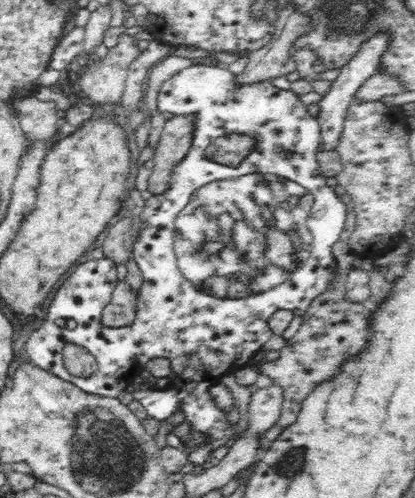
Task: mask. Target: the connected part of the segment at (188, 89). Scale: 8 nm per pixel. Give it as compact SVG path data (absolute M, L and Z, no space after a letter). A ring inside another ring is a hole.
M195 64L191 67L186 67L185 69L183 69L183 71L179 71L179 73L176 73L175 75L173 75L173 77L167 79L167 81L165 81L165 83L163 83L163 85L161 86L161 89L158 93L158 111L168 111L169 113L173 113L175 116L195 114L195 129L193 129L193 141L191 141L191 147L189 148L189 151L187 151L187 155L185 155L185 157L173 168L168 191L165 191L163 195L148 199L145 210L140 213L140 221L142 222L142 224L140 227L139 235L137 235L132 247L132 258L142 270L143 276L142 286L140 287L139 291L137 291L138 304L136 305L135 321L131 323L131 325L125 327L107 327L107 329L105 329L104 325L101 323L101 313L103 313L105 305L109 305L109 301L111 299L111 296L113 295L113 290L115 289L115 286L119 281L119 277L117 277L118 265L115 264L113 260L107 257L98 260L91 259L89 257L83 258L79 261L79 263L73 266L73 273L71 273L71 275L67 277L67 279L59 287L59 289L57 289L57 295L55 295L55 299L53 299L53 303L51 303L51 307L49 307L49 325L45 325L45 323L43 323L40 328L33 330L31 337L29 337L29 339L26 341L25 351L27 351L27 357L31 359L29 363L40 367L45 371L49 371L53 375L56 375L61 379L70 381L71 383L77 385L77 387L79 387L83 392L95 393L95 395L103 397L117 398L118 396L115 395L115 393L109 396L105 396L105 393L99 393L99 379L101 379L101 385L109 387L109 385L111 385L111 383L115 383L115 381L121 381L121 379L129 379L129 375L133 375L133 371L137 369L137 365L144 365L147 361L153 359L154 357L165 357L165 359L169 359L172 369L171 375L168 375L169 385L161 390L149 389L145 391L132 392L134 400L137 400L141 403L141 405L146 410L149 418L155 419L159 422L165 421L168 417L171 417L171 415L173 415L175 411L177 411L177 409L180 409L181 411L183 411L185 420L189 422L189 426L191 426L191 434L200 433L207 437L204 445L195 446L195 449L192 449L189 452L185 452L186 462L191 462L191 464L195 464L195 466L201 466L202 464L207 462L207 458L209 456L219 455L220 453L222 453L224 451L225 443L227 443L227 441L229 441L229 439L231 439L231 437L235 435L235 427L234 425L231 425L229 421L227 421L226 412L222 411L215 404L215 401L211 398L209 389L212 386L219 384L220 378L224 374L233 373L241 366L248 364L255 353L262 349L263 344L266 341L269 341L271 337L273 337L273 330L270 327L271 322L269 321L271 320L271 315L273 315L275 311L279 311L279 309L286 309L291 312L292 320L289 324L282 328L281 334L286 341L289 338L293 338L294 335L298 332L301 322L303 321L303 314L307 311L307 308L311 305L311 302L313 302L318 295L321 295L328 288L330 281L334 278L333 269L335 261L334 257L332 256L332 245L339 241L340 235L343 235L344 222L349 215L346 212L346 205L340 200L338 194L334 192L333 188L326 185L326 177L319 171L317 163L317 152L319 152L320 147L321 130L319 127L319 122L316 120L316 118L313 118L309 114L307 106L308 105L301 102L299 96L293 93L291 90L279 90L277 87L273 86L271 80L259 81L259 83L251 83L251 85L238 85L235 80L235 75L228 70L227 66L223 65L209 66L205 64ZM223 134L243 134L246 136L249 135L255 138L255 141L257 141L257 145L255 145L255 151L253 151L251 155L247 155L247 159L245 159L245 161L243 161L243 163L241 163L239 167L227 167L227 165L219 165L219 163L215 163L206 158L205 153L207 147L211 142L214 141L215 138L218 138ZM232 235L236 235L241 239L245 239L249 235L249 241L239 241L239 239L237 239L237 241L232 242ZM205 279L208 279L207 286L208 290L211 291L208 293L210 293L214 297L211 297L211 295L203 295L203 293L195 291L195 287L191 285L192 282L195 286L200 286L203 284L203 281ZM59 319L65 319L65 321L67 321L67 319L73 319L73 321L77 323L77 326L75 327L75 329L67 329L65 325L59 325ZM68 343L74 343L75 345L87 347L87 349L89 349L89 351L91 351L91 353L95 355L96 362L98 363L98 370L93 375L91 375L91 377L80 378L65 371L62 363L62 349L64 348L64 345Z

